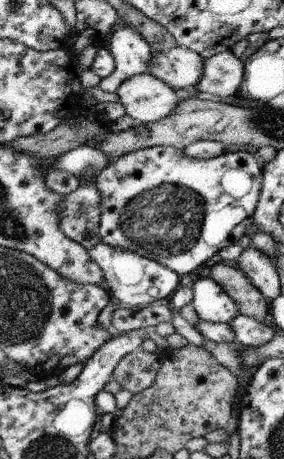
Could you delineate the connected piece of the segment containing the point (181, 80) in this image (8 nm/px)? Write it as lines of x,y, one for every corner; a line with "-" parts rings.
175,46
168,52
151,56
148,73
154,78
161,80
164,84
167,84
173,90
187,88
187,86
195,87
202,76
204,60
194,51

